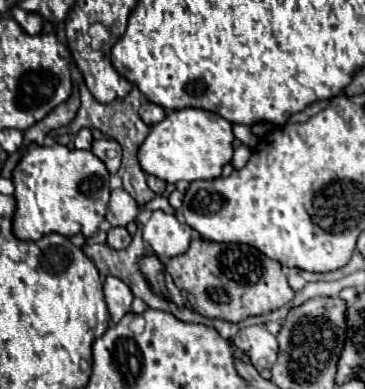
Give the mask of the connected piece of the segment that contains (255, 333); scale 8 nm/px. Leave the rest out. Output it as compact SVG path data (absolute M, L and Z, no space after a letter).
M246 326L240 328L238 334L232 338L234 346L242 350L252 366L262 372L264 368L272 368L278 356L278 342L276 336L272 336L264 326Z

